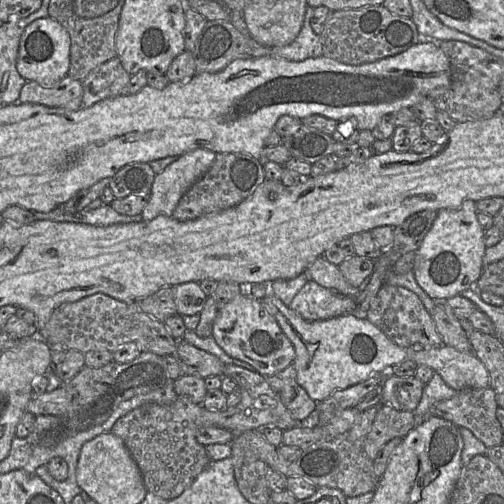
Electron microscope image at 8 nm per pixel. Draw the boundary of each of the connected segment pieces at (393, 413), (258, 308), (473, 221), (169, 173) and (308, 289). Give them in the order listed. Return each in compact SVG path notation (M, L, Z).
M382 406L363 442L367 457L374 461L380 449L393 438L404 438L413 428L414 412Z
M238 294L218 310L213 323L212 337L226 354L250 364L253 371L264 377L282 371L295 359L295 349L277 320L265 309L260 300L249 295Z
M466 200L458 209L441 209L422 244L415 252L414 275L420 287L435 301L446 301L465 290L478 291L477 281L483 271L485 255L484 229L477 219L476 201Z
M198 148L182 154L156 175L150 190L150 199L141 213L142 221L150 221L159 216L171 217L181 197L210 169L215 158L215 152Z
M309 280L293 298L289 308L305 320L318 321L349 314L356 308L356 303L354 297Z

